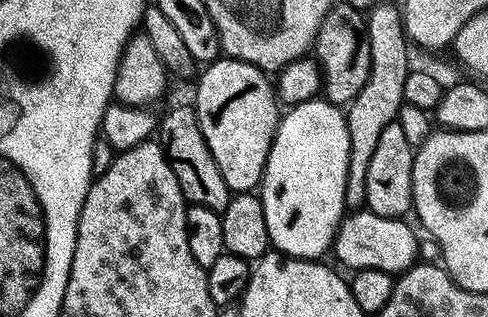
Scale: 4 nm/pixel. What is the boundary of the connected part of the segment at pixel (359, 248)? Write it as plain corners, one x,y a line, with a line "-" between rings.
367,210
345,215
336,230
331,251
348,267
348,270
386,270
393,274
405,272
417,263
416,236
407,219
382,218

